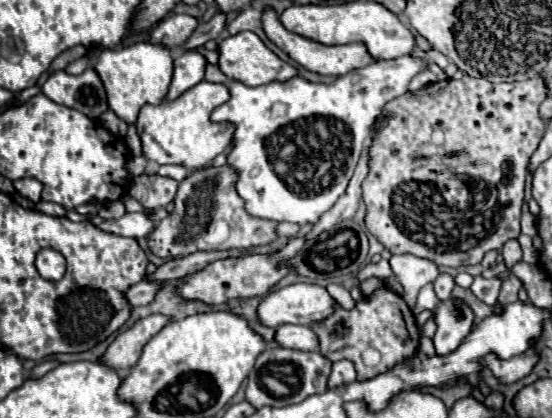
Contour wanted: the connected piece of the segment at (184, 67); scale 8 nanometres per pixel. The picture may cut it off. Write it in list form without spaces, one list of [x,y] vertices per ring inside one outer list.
[[[184,51],[180,57],[176,57],[174,59],[174,79],[170,83],[166,99],[174,101],[184,91],[188,91],[190,87],[204,81],[206,65],[208,65],[208,61],[200,51]]]

